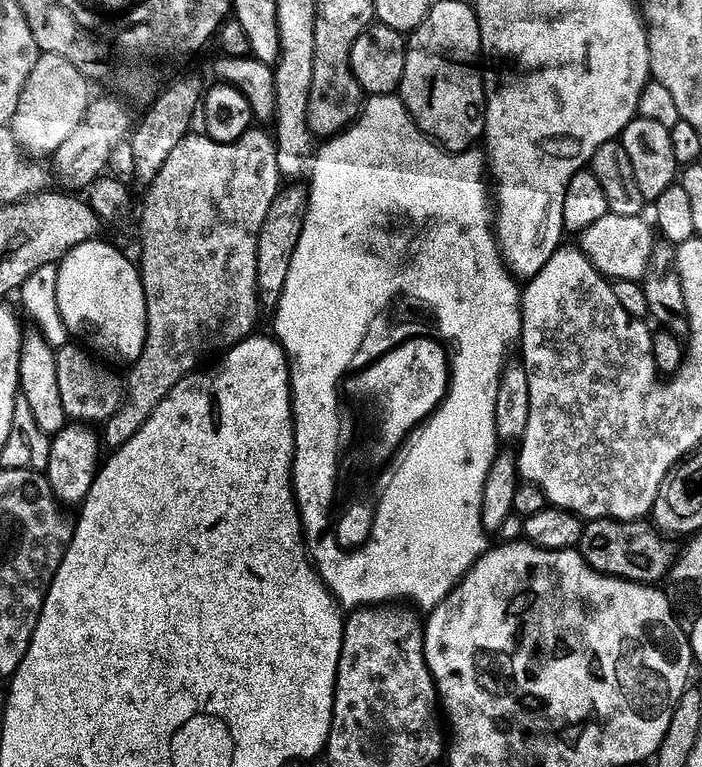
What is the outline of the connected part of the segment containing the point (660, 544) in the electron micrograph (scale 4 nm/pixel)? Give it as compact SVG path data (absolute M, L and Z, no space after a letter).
M589 521L581 531L578 551L587 564L605 577L632 583L658 584L669 577L678 548L651 521Z

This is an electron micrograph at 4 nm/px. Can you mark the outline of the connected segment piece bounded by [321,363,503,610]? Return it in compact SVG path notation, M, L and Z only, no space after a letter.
M501 363L498 364L464 364L464 368L453 368L449 381L448 391L437 411L430 416L425 426L417 429L416 435L404 445L399 458L391 465L392 472L388 476L386 486L379 493L376 505L376 517L374 518L374 530L370 538L361 548L344 551L338 554L336 564L324 564L324 575L321 576L333 596L336 603L348 610L363 610L369 606L384 606L389 602L408 602L413 600L417 604L417 609L431 610L437 608L448 595L455 590L460 579L473 568L480 560L489 546L488 534L482 524L482 504L485 480L489 470L492 468L496 455L500 450L499 438L496 435L495 406L496 396L499 390L499 382L502 377L503 369Z

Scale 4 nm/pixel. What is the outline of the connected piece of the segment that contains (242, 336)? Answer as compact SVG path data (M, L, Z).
M249 130L244 133L242 138L229 144L213 140L207 134L201 134L201 136L187 135L184 140L178 142L178 146L175 147L170 158L166 160L162 170L158 172L152 186L147 189L146 195L148 197L144 200L144 213L140 216L140 260L138 259L138 267L145 288L148 329L146 330L145 346L141 356L127 369L129 372L128 376L126 375L126 402L120 407L119 412L114 413L103 425L102 444L105 449L115 450L126 446L126 442L130 442L130 438L134 438L134 434L138 434L140 427L148 421L150 414L154 414L154 410L170 394L170 390L174 390L174 386L182 383L191 372L197 371L205 363L203 360L207 356L213 355L212 357L215 357L217 354L223 354L229 348L233 348L235 344L241 344L247 340L257 331L256 319L262 314L258 284L259 235L262 234L263 223L266 222L271 204L282 189L282 177L276 157L275 139L269 133L267 136L264 132L256 131Z

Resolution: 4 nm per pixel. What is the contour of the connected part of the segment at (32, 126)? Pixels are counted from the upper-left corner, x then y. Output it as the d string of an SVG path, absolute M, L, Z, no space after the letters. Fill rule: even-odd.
M41 53L34 70L31 71L30 78L27 79L26 86L23 87L22 94L19 96L18 110L10 125L15 140L29 157L44 158L40 156L53 155L61 148L63 142L66 142L70 135L74 134L75 127L82 122L92 101L88 84L90 84L89 79L65 58Z

